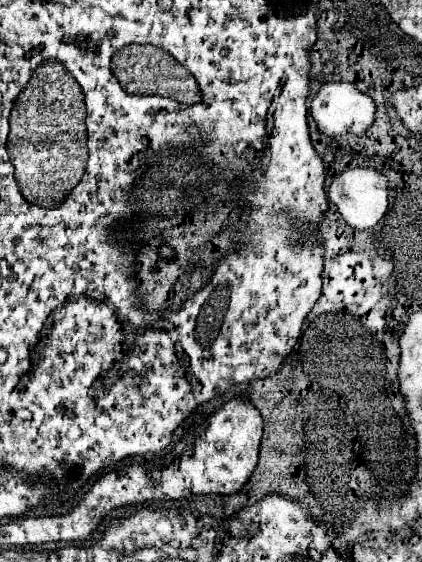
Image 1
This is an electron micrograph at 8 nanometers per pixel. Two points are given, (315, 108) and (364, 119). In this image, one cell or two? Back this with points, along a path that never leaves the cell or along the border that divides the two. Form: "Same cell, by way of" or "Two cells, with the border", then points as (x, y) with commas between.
Same cell, by way of (335, 117), (360, 116)

